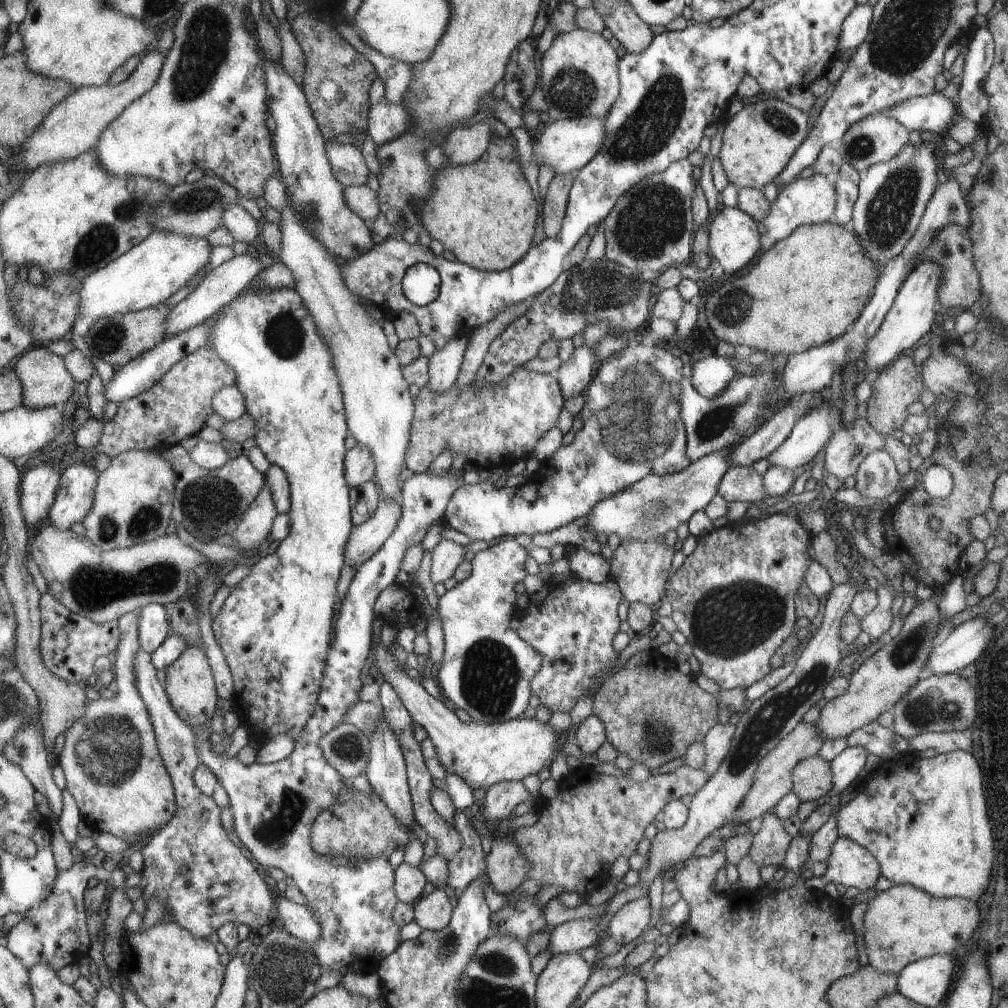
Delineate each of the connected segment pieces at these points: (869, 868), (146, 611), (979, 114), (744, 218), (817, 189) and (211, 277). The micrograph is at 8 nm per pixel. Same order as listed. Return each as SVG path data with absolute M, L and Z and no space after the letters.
M840 837L832 845L826 862L827 869L822 876L806 879L809 889L822 890L830 882L855 886L861 892L875 886L881 877L881 866L876 856L864 846L848 837Z
M144 605L139 618L139 643L141 649L153 653L171 634L164 605Z
M979 28L975 33L965 54L962 84L955 102L964 118L982 124L989 109L985 82L995 59L995 44L988 28Z
M720 205L719 209L711 217L709 226L709 249L714 262L721 264L725 270L725 278L731 278L731 274L740 272L746 264L754 260L754 256L760 250L760 232L758 223L754 218L740 207L726 207Z
M813 175L804 179L796 179L787 184L771 204L770 214L760 223L766 236L778 241L791 235L798 227L807 224L822 224L831 220L837 204L835 186L824 175Z
M245 253L241 256L234 255L230 260L213 268L205 279L182 302L176 304L168 314L168 328L165 338L186 330L195 324L204 322L208 317L214 316L219 309L226 307L231 300L242 293L251 284L252 279L262 271L263 265L257 258L257 254Z

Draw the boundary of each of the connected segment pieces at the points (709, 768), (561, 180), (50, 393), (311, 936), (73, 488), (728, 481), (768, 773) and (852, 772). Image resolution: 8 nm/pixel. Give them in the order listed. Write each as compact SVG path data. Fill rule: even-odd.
M731 723L715 724L703 740L706 756L702 768L709 774L709 778L712 778L720 763L726 758L734 731L735 726Z
M556 173L542 200L544 232L548 238L555 239L562 228L573 180L574 173Z
M36 345L19 359L16 366L25 384L25 404L32 408L46 408L50 405L71 407L72 397L76 392L78 381L68 368L67 358L51 352L46 345Z
M280 898L277 904L282 926L301 941L315 943L321 935L319 921L308 907Z
M91 462L76 463L66 470L51 512L52 524L70 530L74 524L84 523L95 507L100 477Z
M730 467L719 482L719 494L727 502L740 500L763 505L764 492L763 476L754 467Z
M800 721L761 761L756 769L752 786L739 804L735 820L747 823L758 816L771 812L783 796L794 790L794 768L818 751L826 740L821 737L816 723Z
M856 745L847 747L832 760L835 786L829 796L845 792L845 788L864 768L868 755L864 746Z

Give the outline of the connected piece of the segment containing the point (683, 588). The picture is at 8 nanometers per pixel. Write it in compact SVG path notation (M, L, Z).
M774 509L762 519L728 522L697 540L695 550L668 580L666 596L673 608L671 617L677 630L692 645L692 656L699 665L697 672L715 680L721 689L728 690L734 687L747 689L772 671L770 656L794 632L794 598L800 580L805 578L811 564L808 562L808 544L808 530L802 530L802 524L794 517Z

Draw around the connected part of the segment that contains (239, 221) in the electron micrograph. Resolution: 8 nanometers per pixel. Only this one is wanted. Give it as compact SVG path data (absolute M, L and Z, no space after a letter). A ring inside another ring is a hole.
M239 204L227 208L223 216L223 226L226 227L236 242L254 244L254 240L261 234L260 222Z

